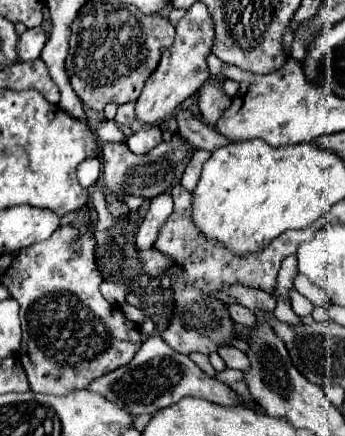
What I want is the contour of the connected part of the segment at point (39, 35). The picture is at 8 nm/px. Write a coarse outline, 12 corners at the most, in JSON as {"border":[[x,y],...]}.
{"border":[[44,27],[28,29],[20,35],[20,61],[40,57],[48,35]]}

